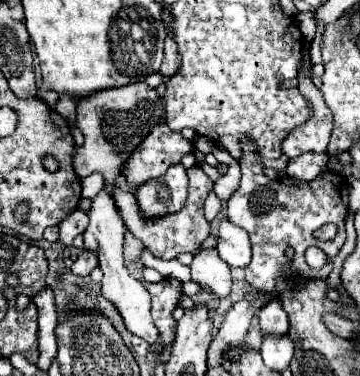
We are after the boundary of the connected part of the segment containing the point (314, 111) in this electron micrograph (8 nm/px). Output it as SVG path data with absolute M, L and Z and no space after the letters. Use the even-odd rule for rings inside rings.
M305 51L303 57L301 57L301 65L299 65L299 75L297 75L299 85L297 85L297 89L309 101L311 117L307 119L307 123L295 127L295 131L289 131L289 135L283 139L281 147L283 147L283 153L289 159L299 157L307 151L325 153L327 143L329 143L329 135L331 135L331 129L333 129L331 111L329 111L321 91L313 85L313 71L311 69L313 69L311 57Z

